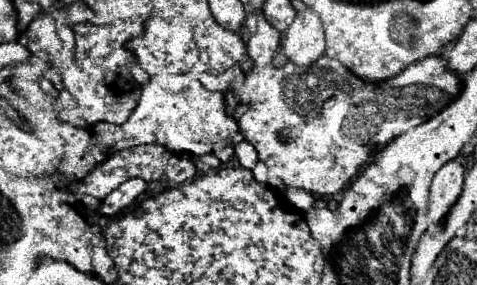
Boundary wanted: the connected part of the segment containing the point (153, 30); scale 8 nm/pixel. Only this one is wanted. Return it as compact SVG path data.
M149 18L143 26L143 32L125 44L125 48L135 54L137 66L145 70L149 76L163 74L163 68L165 76L189 72L191 66L195 64L195 54L191 54L191 46L193 46L193 28L183 18L175 18L169 22L161 18Z

